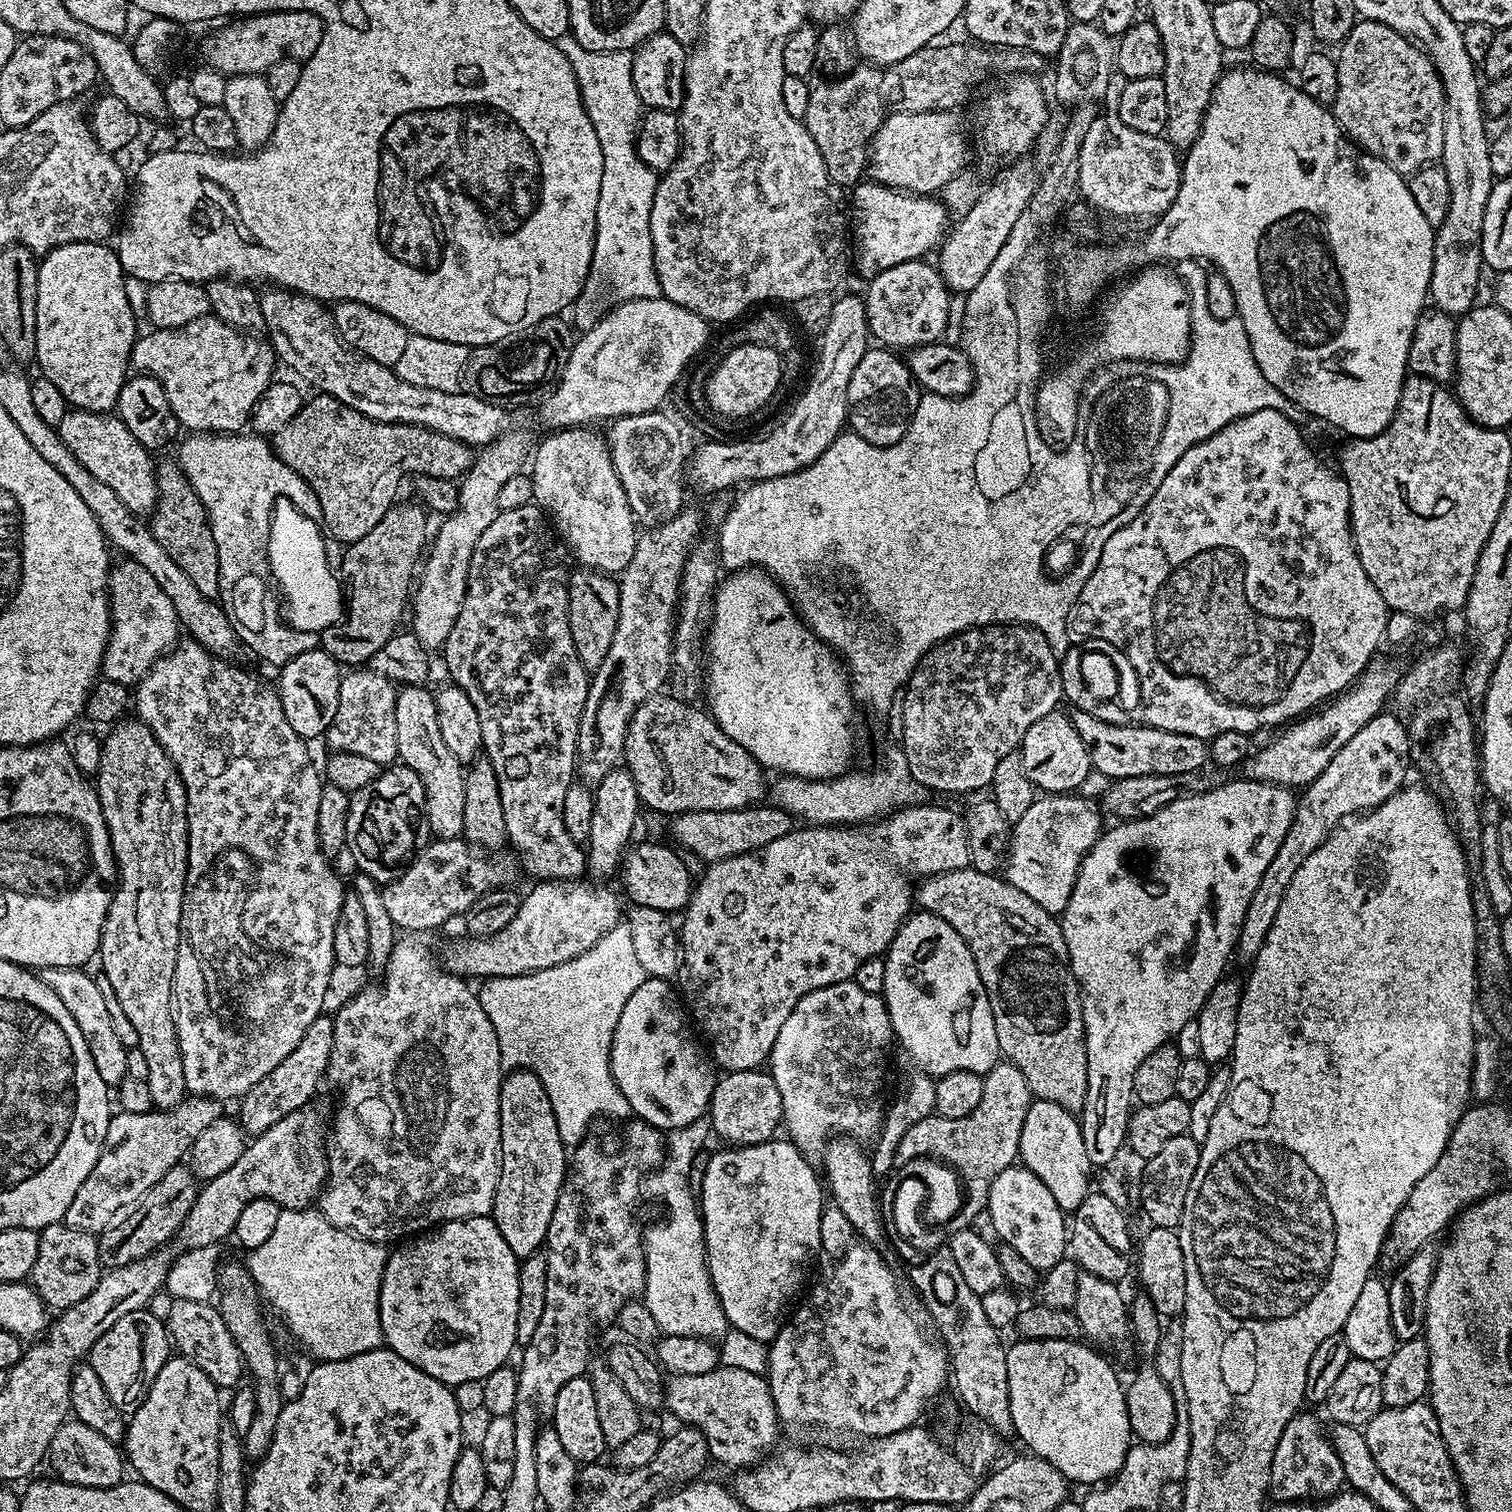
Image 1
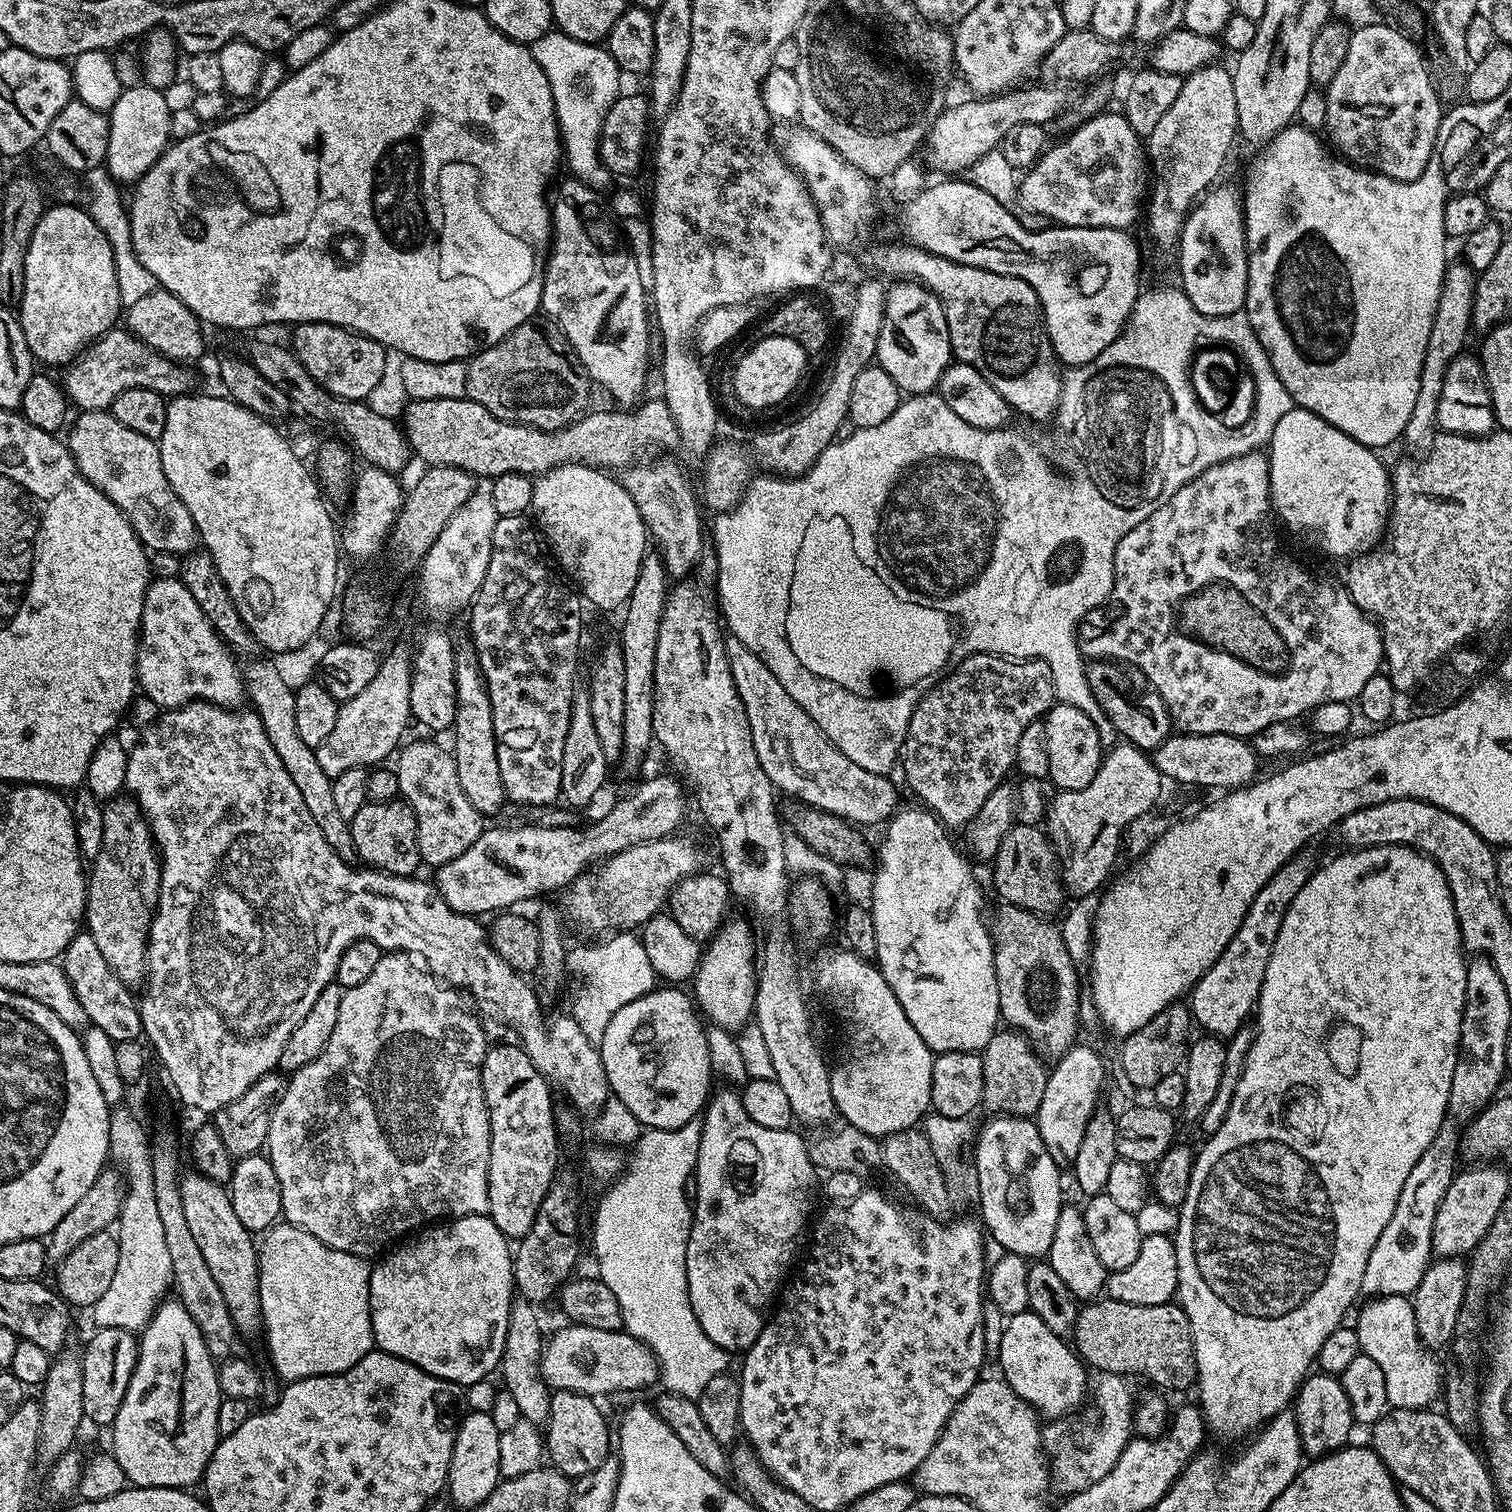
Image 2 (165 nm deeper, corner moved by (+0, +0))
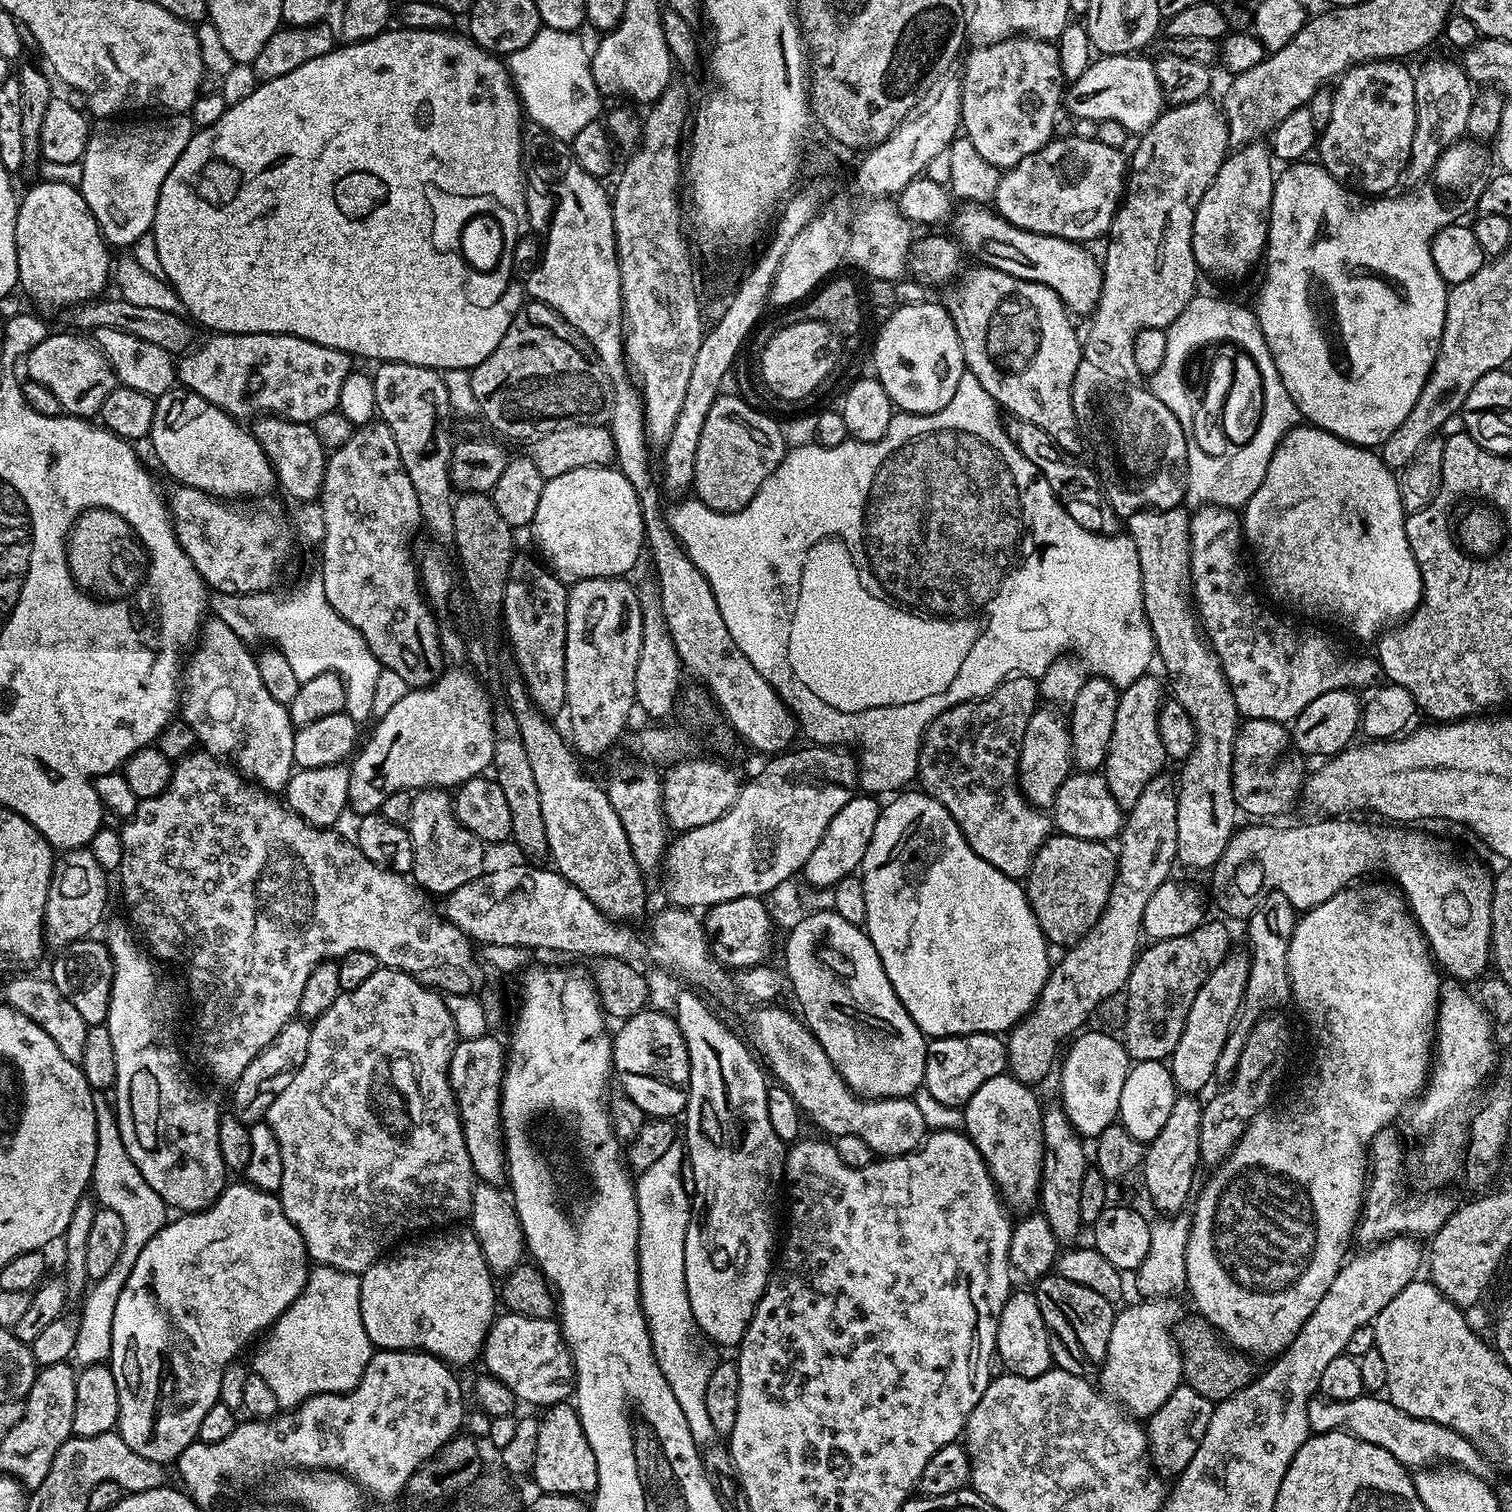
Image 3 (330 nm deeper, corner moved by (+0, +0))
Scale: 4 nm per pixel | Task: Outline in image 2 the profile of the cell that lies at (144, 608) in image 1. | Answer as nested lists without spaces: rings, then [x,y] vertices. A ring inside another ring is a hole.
[[[177,577],[153,579],[146,590],[140,639],[136,649],[136,678],[138,688],[143,695],[154,698],[161,710],[181,708],[193,700],[204,700],[207,704],[216,704],[219,708],[235,709],[246,700],[246,685],[241,665],[236,665],[237,657],[230,651],[228,644],[212,629],[212,624],[202,614],[198,602],[186,590],[183,580]]]

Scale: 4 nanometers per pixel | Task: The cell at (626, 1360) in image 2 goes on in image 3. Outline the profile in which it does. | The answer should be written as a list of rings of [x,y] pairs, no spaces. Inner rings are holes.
[[[505,1311],[497,1315],[492,1322],[492,1329],[484,1343],[482,1364],[488,1367],[487,1375],[493,1380],[499,1380],[515,1394],[517,1401],[528,1404],[544,1404],[551,1406],[567,1401],[573,1395],[576,1383],[576,1368],[572,1364],[572,1350],[564,1341],[564,1333],[561,1332],[559,1323],[549,1318],[526,1318],[519,1316],[517,1312]]]

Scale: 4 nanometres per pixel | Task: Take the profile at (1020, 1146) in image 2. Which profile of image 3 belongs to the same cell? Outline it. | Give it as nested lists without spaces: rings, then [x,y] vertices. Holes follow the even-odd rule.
[[[1005,1074],[998,1078],[990,1078],[990,1082],[982,1082],[982,1086],[978,1086],[978,1090],[974,1090],[974,1098],[970,1098],[964,1105],[962,1111],[964,1113],[963,1131],[974,1142],[974,1146],[982,1154],[982,1158],[986,1162],[986,1166],[990,1170],[992,1180],[1000,1189],[1000,1195],[1009,1209],[1028,1208],[1024,1210],[1032,1210],[1037,1207],[1038,1197],[1040,1194],[1040,1179],[1042,1179],[1042,1158],[1044,1157],[1044,1143],[1042,1142],[1042,1122],[1040,1121],[1040,1113],[1042,1111],[1042,1103],[1035,1096],[1033,1089],[1029,1085],[1023,1084],[1020,1080],[1015,1080],[1011,1074]]]

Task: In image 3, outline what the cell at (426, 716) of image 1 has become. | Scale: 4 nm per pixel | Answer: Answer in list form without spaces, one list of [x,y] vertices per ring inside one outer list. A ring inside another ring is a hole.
[[[442,788],[417,791],[412,798],[410,818],[406,825],[414,850],[411,879],[425,893],[447,894],[466,886],[474,878],[483,876],[486,844],[471,833],[455,816],[453,797]]]

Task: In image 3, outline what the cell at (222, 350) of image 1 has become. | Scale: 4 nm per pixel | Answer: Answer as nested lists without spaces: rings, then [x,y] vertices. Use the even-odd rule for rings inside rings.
[[[72,330],[58,331],[60,332],[53,331],[42,342],[38,342],[38,346],[27,349],[27,379],[42,382],[42,386],[46,386],[46,390],[51,390],[58,397],[60,407],[67,415],[73,418],[95,417],[100,411],[102,402],[106,402],[106,394],[110,394],[110,390],[114,390],[118,386],[114,370],[108,365],[106,358],[91,339],[83,340],[85,338],[83,335]]]

